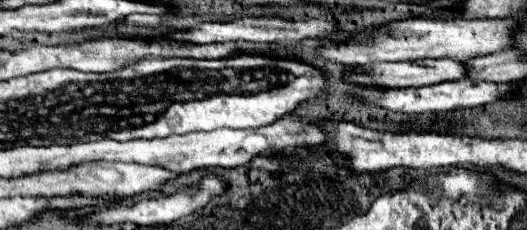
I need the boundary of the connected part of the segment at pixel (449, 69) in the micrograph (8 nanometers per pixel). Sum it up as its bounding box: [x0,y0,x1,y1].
[345,58,467,88]

